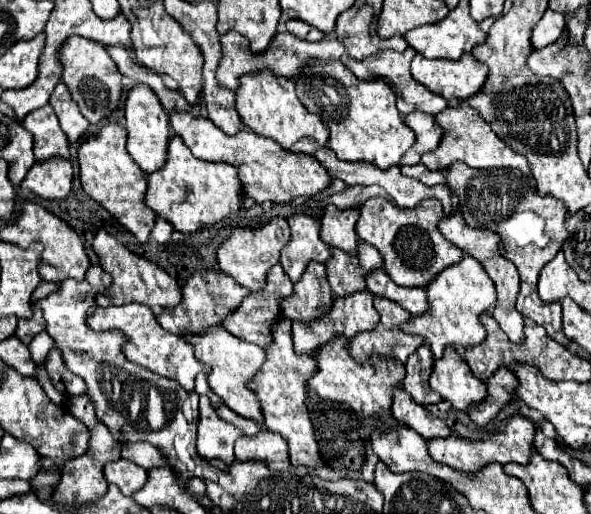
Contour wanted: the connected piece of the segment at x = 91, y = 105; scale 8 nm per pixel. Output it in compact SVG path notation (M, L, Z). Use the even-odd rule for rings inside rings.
M69 37L67 43L61 47L59 59L63 63L61 81L69 87L73 101L79 105L83 117L89 123L99 123L111 111L119 109L121 93L123 93L123 83L121 83L123 75L117 71L105 45L93 39L85 39L85 37Z

